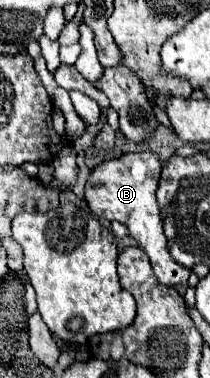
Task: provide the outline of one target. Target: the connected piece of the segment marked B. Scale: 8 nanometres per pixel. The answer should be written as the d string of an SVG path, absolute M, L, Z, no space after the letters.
M135 152L135 154L109 158L101 162L99 166L95 166L95 170L91 172L85 186L85 200L95 216L125 224L129 228L129 234L147 252L159 282L167 286L175 286L179 282L187 282L189 270L175 264L167 250L167 238L163 234L163 222L161 222L159 206L155 200L159 174L161 174L161 164L157 154L153 152Z

